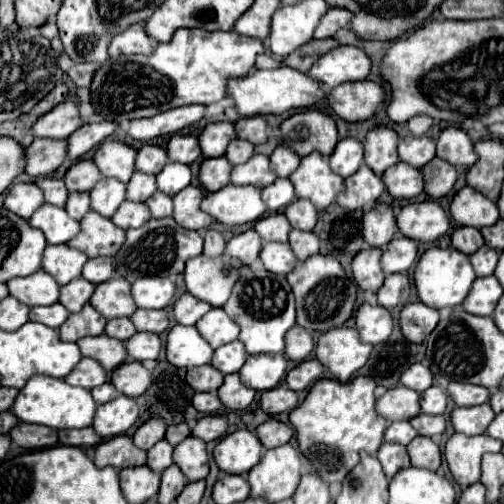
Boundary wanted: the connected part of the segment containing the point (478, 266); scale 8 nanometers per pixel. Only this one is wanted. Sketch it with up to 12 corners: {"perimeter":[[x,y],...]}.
{"perimeter":[[485,245],[471,255],[477,277],[493,275],[499,253]]}

